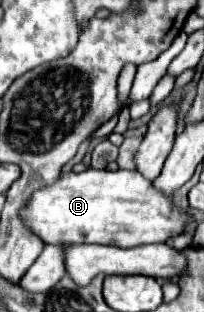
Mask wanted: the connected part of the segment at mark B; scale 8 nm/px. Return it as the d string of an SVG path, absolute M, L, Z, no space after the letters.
M88 168L84 172L62 172L60 178L54 184L48 184L40 190L36 190L28 202L24 202L20 206L20 218L26 224L28 230L32 230L36 236L42 238L44 244L106 244L106 246L120 246L120 248L132 248L132 246L142 246L142 244L152 244L152 242L168 242L172 236L178 236L182 232L182 228L188 224L186 222L186 212L178 212L172 206L172 200L166 198L162 192L158 192L150 180L146 180L138 170L96 170L96 168Z

